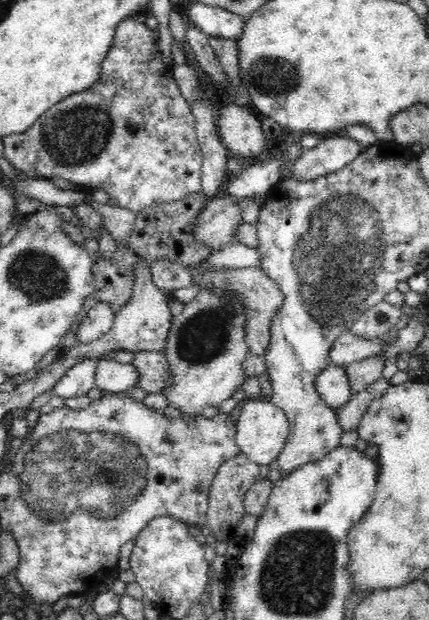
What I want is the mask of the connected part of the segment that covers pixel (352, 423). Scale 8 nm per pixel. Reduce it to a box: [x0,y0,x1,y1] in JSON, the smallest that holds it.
[336,378,391,432]

